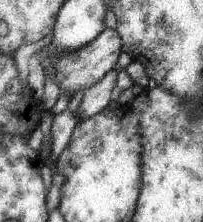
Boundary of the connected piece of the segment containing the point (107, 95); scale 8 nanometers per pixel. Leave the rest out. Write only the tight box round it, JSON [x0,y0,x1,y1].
[75,69,118,121]

